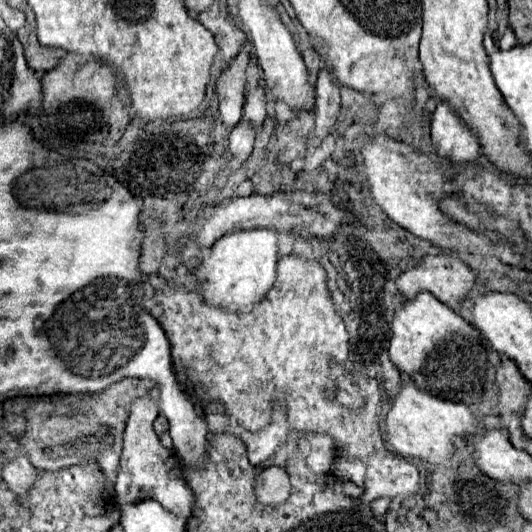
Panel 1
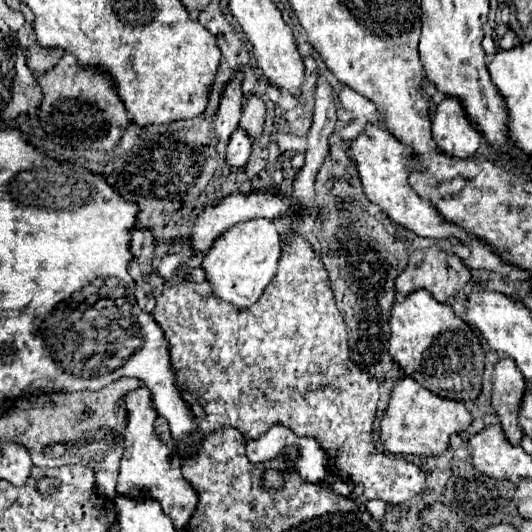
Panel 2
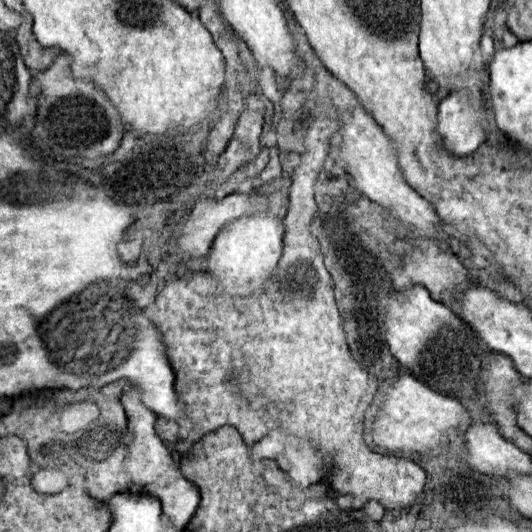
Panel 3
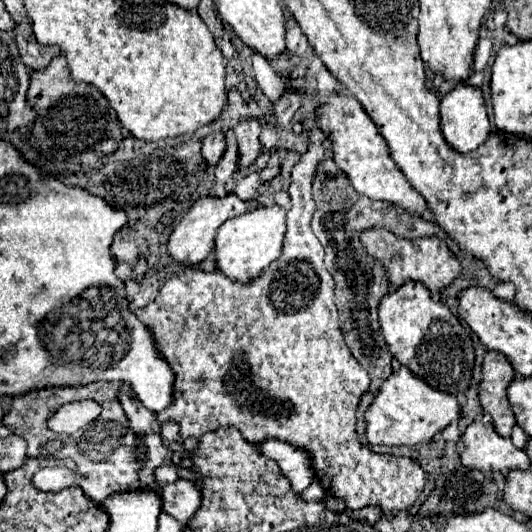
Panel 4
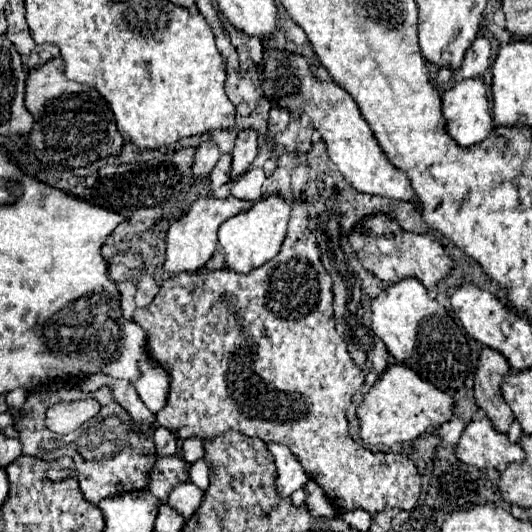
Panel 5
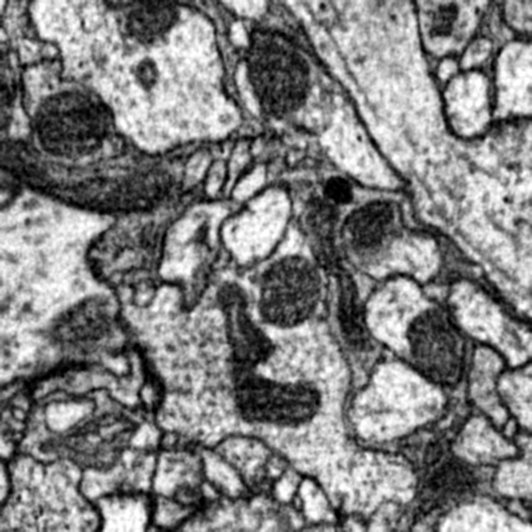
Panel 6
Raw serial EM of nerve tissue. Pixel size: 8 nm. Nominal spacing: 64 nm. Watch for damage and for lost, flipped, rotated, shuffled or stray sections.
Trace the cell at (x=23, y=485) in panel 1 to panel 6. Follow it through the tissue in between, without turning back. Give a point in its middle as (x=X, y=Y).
(x=0, y=443)

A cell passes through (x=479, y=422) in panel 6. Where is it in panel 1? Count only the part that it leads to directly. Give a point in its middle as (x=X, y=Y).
(x=497, y=457)

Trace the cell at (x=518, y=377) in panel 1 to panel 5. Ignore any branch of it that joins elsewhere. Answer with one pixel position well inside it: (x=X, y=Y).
(x=493, y=367)

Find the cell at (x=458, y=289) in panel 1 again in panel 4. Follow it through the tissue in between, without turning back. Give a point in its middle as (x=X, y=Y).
(x=428, y=260)

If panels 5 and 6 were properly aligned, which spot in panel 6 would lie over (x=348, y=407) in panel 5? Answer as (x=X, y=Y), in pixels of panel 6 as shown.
(x=348, y=407)

